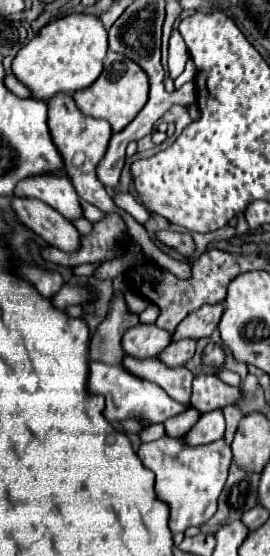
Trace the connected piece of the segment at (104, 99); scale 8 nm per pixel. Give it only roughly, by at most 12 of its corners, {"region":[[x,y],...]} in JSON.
{"region":[[108,52],[100,78],[76,92],[82,114],[120,132],[148,100],[148,76]]}

